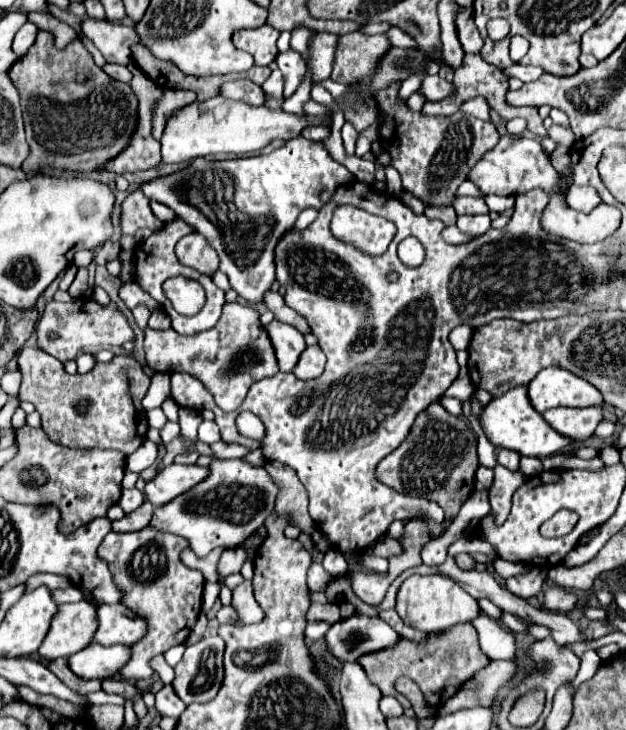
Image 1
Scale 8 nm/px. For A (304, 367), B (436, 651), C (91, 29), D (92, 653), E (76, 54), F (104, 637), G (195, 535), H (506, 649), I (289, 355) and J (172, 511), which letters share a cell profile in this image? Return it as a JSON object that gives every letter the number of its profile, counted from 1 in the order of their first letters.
{"A":1,"B":2,"C":3,"D":4,"E":5,"F":6,"G":7,"H":8,"I":9,"J":7}

